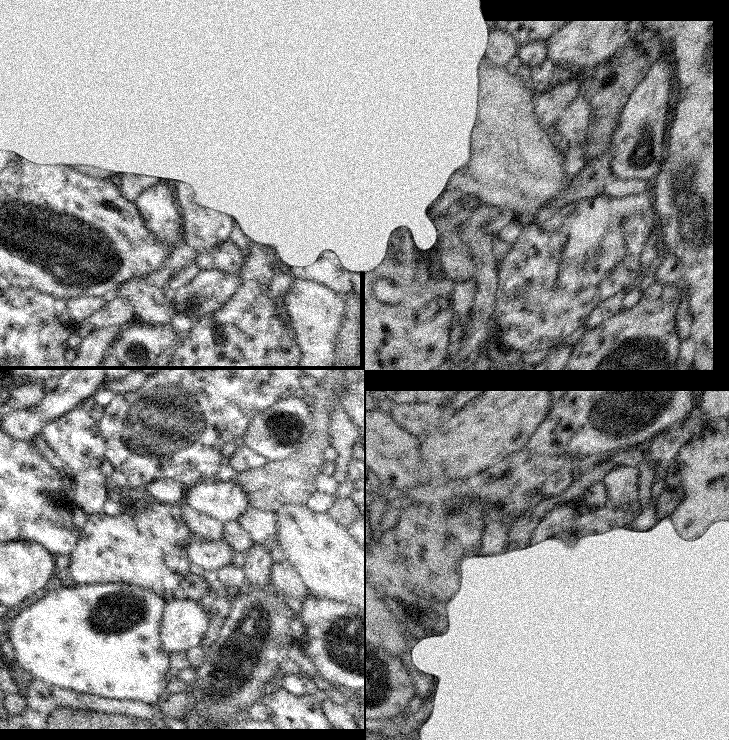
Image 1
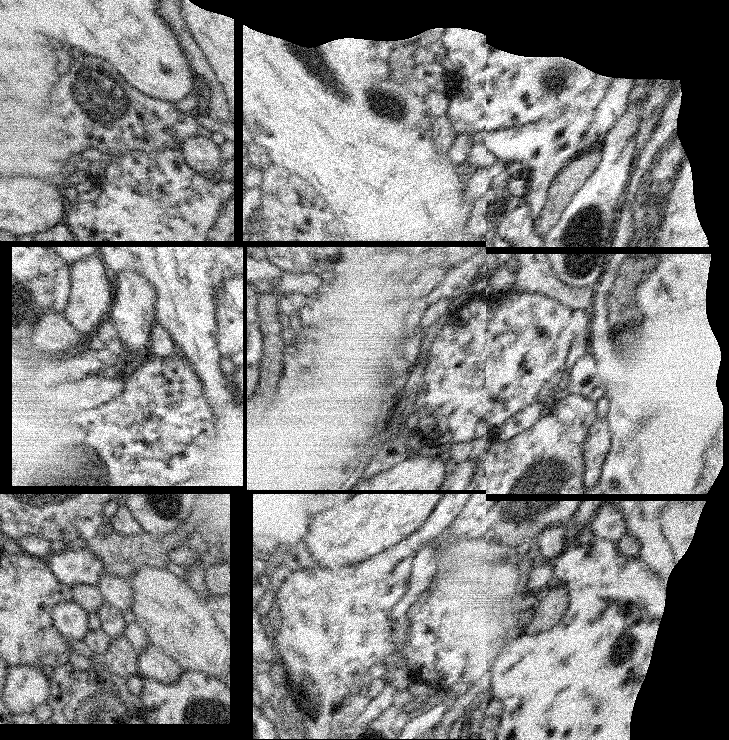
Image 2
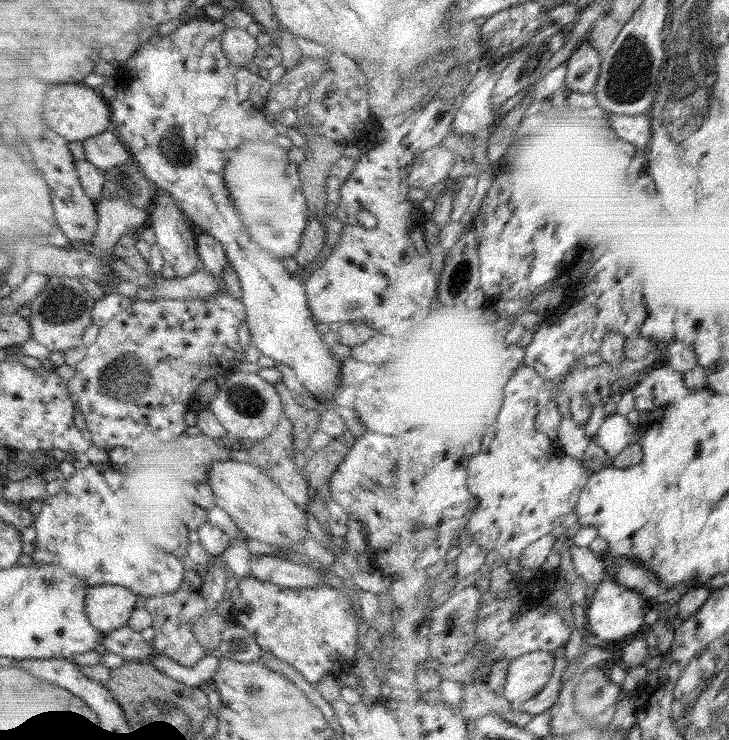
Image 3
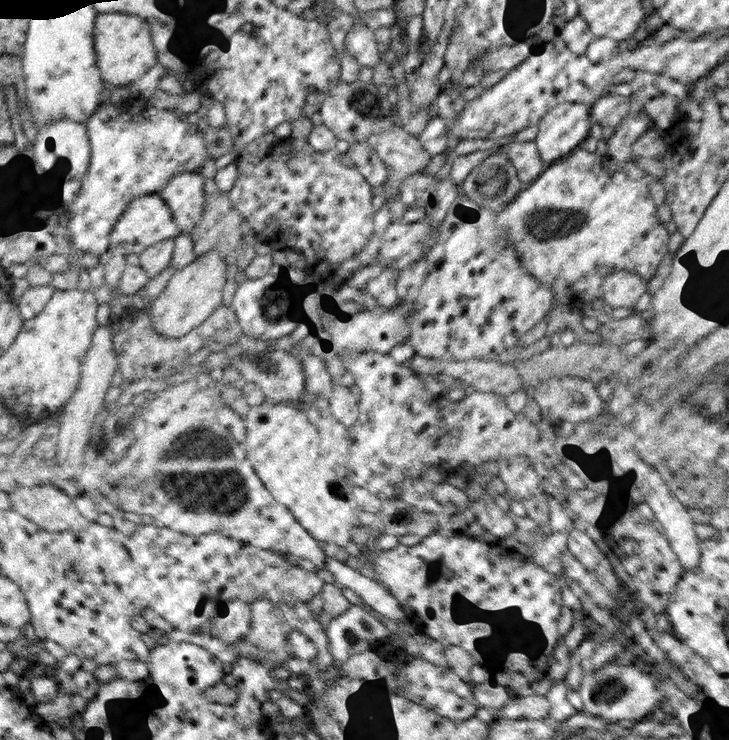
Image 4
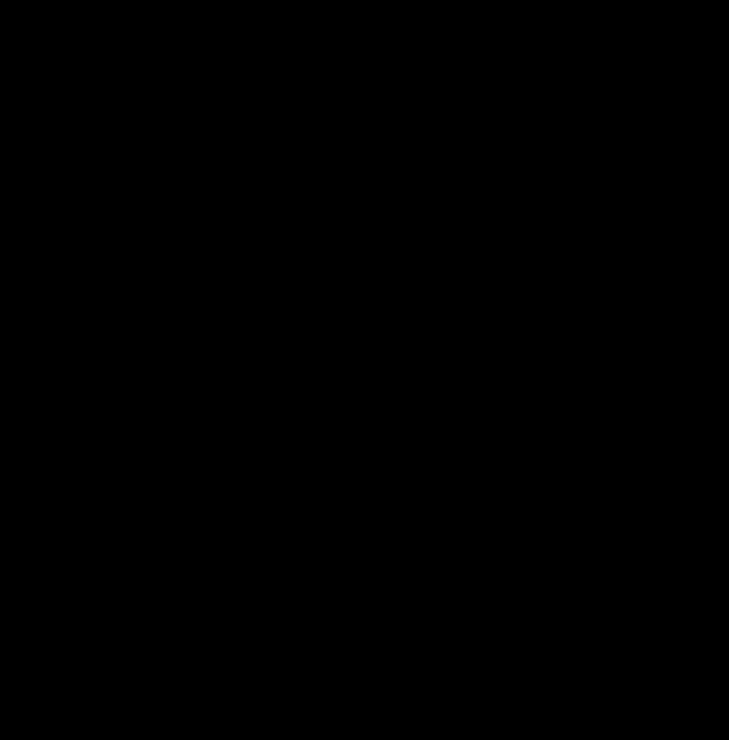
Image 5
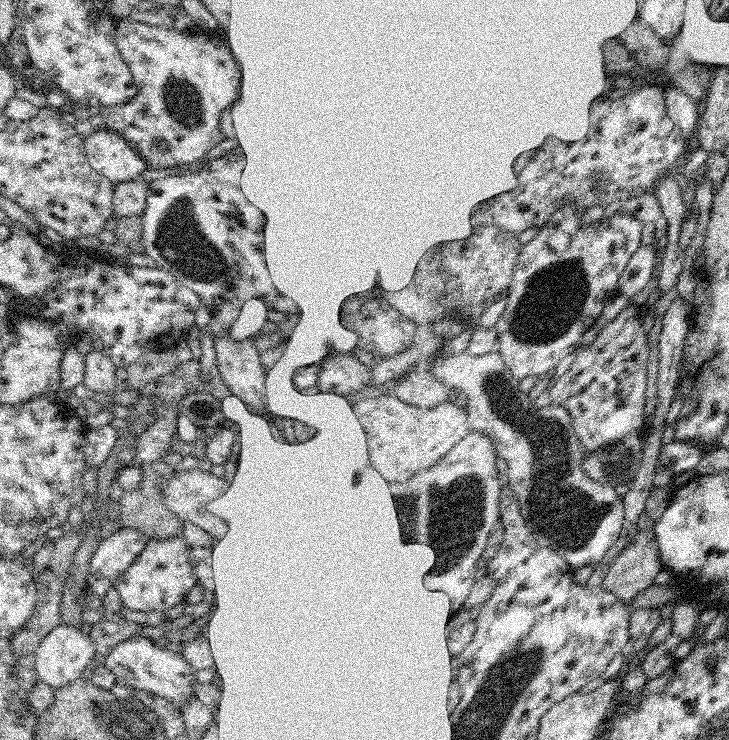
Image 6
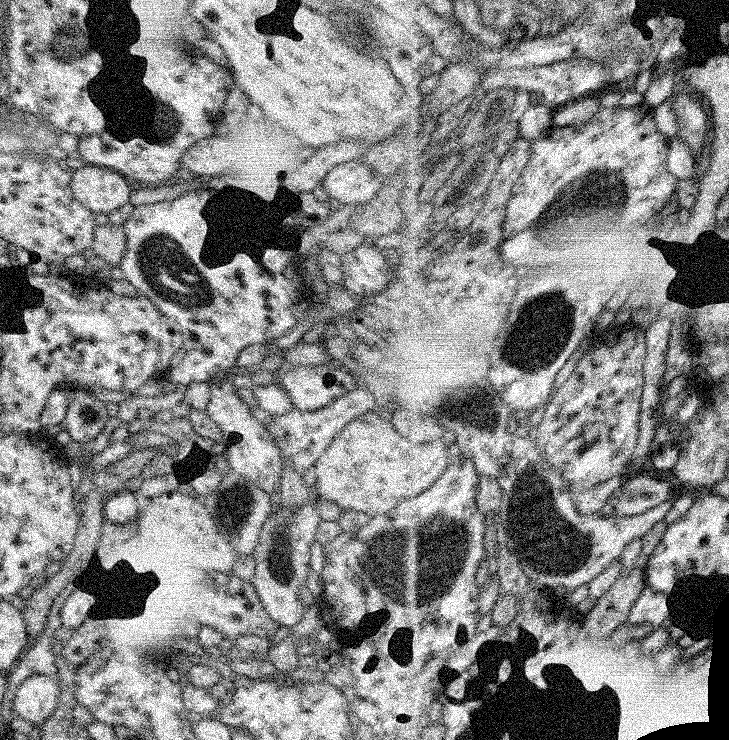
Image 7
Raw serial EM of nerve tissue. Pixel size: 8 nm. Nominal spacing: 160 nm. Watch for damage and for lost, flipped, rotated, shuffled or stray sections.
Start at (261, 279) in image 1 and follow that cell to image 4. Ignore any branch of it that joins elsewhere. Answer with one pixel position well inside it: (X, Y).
(295, 199)

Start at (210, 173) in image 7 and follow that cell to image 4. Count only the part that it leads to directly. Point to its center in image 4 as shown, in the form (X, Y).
(622, 289)

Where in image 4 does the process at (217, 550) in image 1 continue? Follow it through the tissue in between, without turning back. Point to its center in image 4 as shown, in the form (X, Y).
(147, 221)

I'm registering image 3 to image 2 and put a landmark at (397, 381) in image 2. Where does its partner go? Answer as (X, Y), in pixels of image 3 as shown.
(450, 243)

